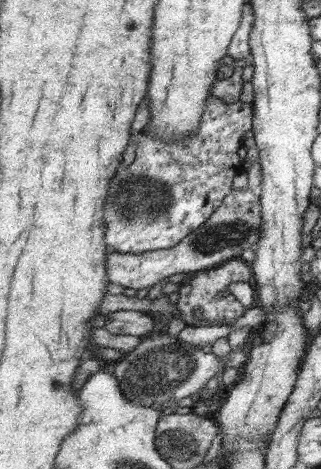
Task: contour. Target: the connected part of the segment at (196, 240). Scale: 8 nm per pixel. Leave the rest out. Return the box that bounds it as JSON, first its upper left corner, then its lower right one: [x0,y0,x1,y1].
[106,186,260,291]

